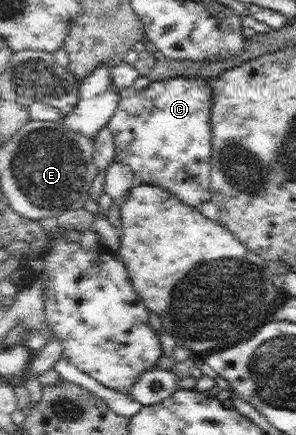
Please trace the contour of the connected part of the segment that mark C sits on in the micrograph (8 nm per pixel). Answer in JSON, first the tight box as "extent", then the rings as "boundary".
{"extent":[109,59,215,206],"boundary":[[[157,59],[148,75],[150,85],[142,90],[133,87],[122,90],[122,101],[109,126],[114,132],[118,150],[117,161],[127,163],[139,176],[139,182],[162,186],[176,194],[185,204],[201,206],[213,201],[212,172],[214,157],[213,98],[215,91],[212,80],[171,76],[169,80],[151,80],[155,68],[161,60]]]}

